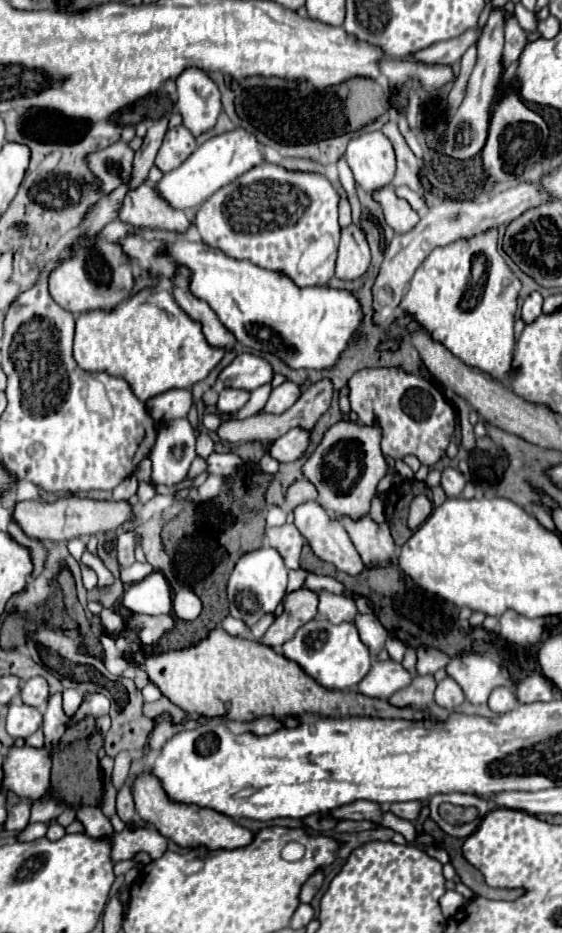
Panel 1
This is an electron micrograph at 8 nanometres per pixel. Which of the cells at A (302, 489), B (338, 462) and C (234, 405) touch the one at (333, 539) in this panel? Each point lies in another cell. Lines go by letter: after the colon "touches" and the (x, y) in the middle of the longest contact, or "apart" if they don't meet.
A: touches (303, 504)
B: touches (326, 511)
C: apart

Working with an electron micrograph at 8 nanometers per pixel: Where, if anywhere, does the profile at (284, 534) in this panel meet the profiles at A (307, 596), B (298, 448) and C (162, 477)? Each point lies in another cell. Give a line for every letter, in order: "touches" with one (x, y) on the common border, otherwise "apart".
A: apart
B: apart
C: apart

